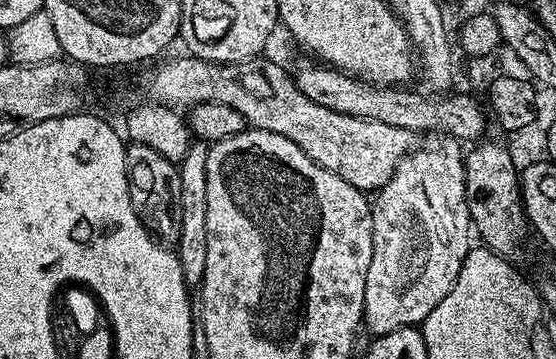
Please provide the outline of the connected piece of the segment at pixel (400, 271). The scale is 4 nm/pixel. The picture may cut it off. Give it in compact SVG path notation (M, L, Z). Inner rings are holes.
M433 135L428 139L430 141L426 143L425 149L417 147L405 154L405 158L395 167L391 179L387 179L384 187L376 190L375 200L371 205L373 210L373 250L371 251L371 267L367 267L367 287L363 291L363 303L365 304L363 325L366 330L369 328L373 335L393 332L397 328L407 327L408 325L420 326L421 322L427 319L427 315L431 315L431 311L435 311L435 307L439 307L439 303L443 303L443 299L447 299L451 287L455 287L455 279L459 279L459 271L463 267L465 257L469 254L471 248L471 242L469 242L471 222L468 203L465 201L465 162L463 160L463 150L461 151L462 146L452 136ZM425 181L438 181L439 184L445 185L445 225L441 222L441 217L437 214L437 209L433 206L433 201L429 198L428 191L425 190Z

